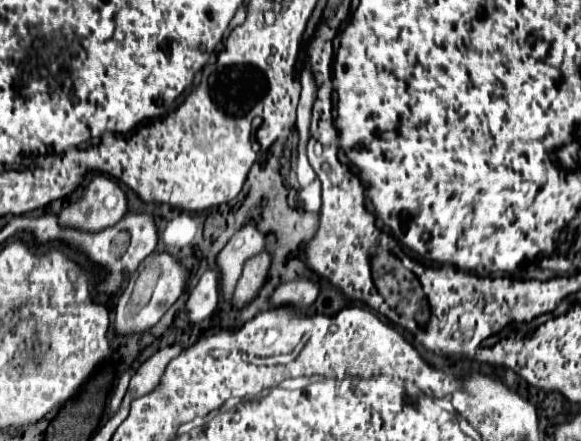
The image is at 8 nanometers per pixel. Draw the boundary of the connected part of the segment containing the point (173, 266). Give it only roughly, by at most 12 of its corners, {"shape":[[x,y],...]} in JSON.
{"shape":[[148,255],[116,303],[116,333],[148,331],[178,301],[188,269]]}

